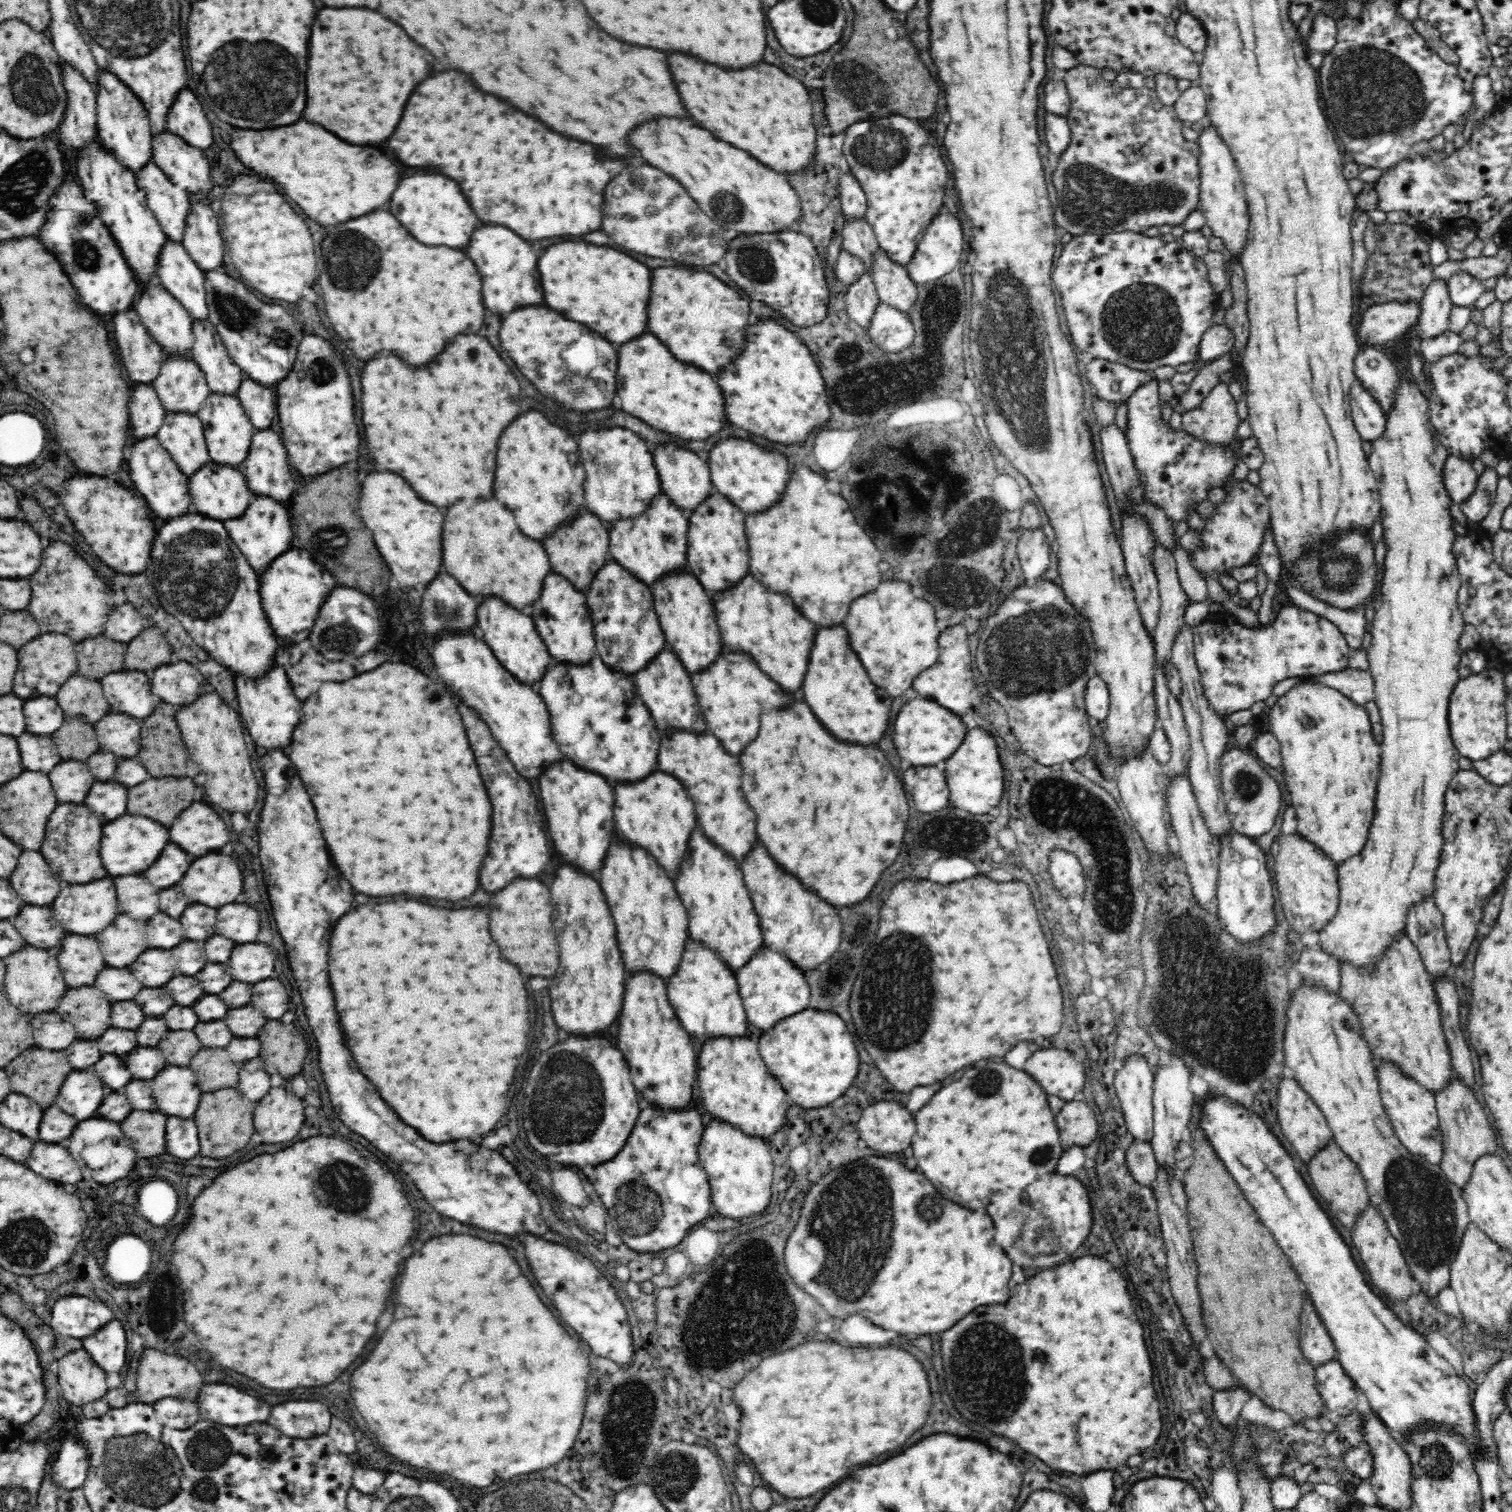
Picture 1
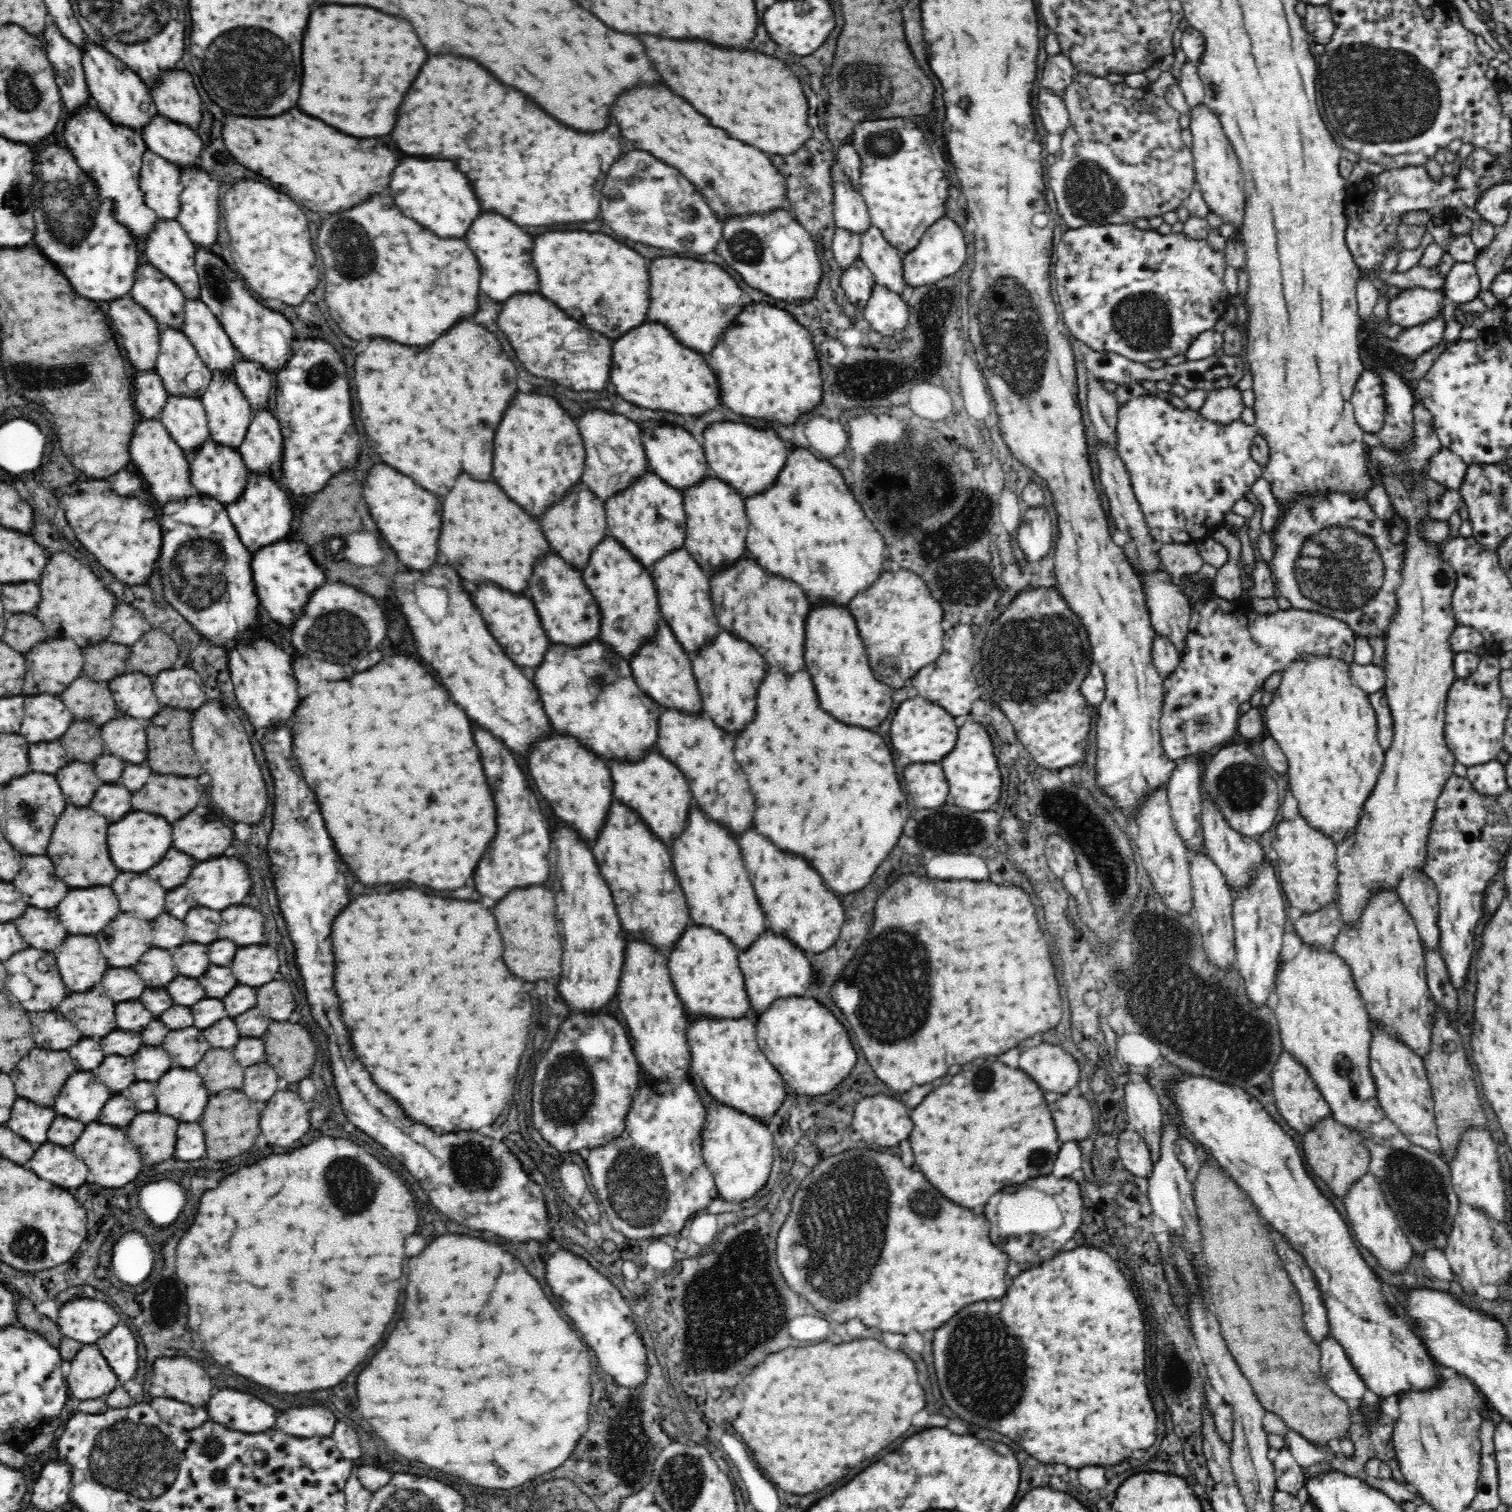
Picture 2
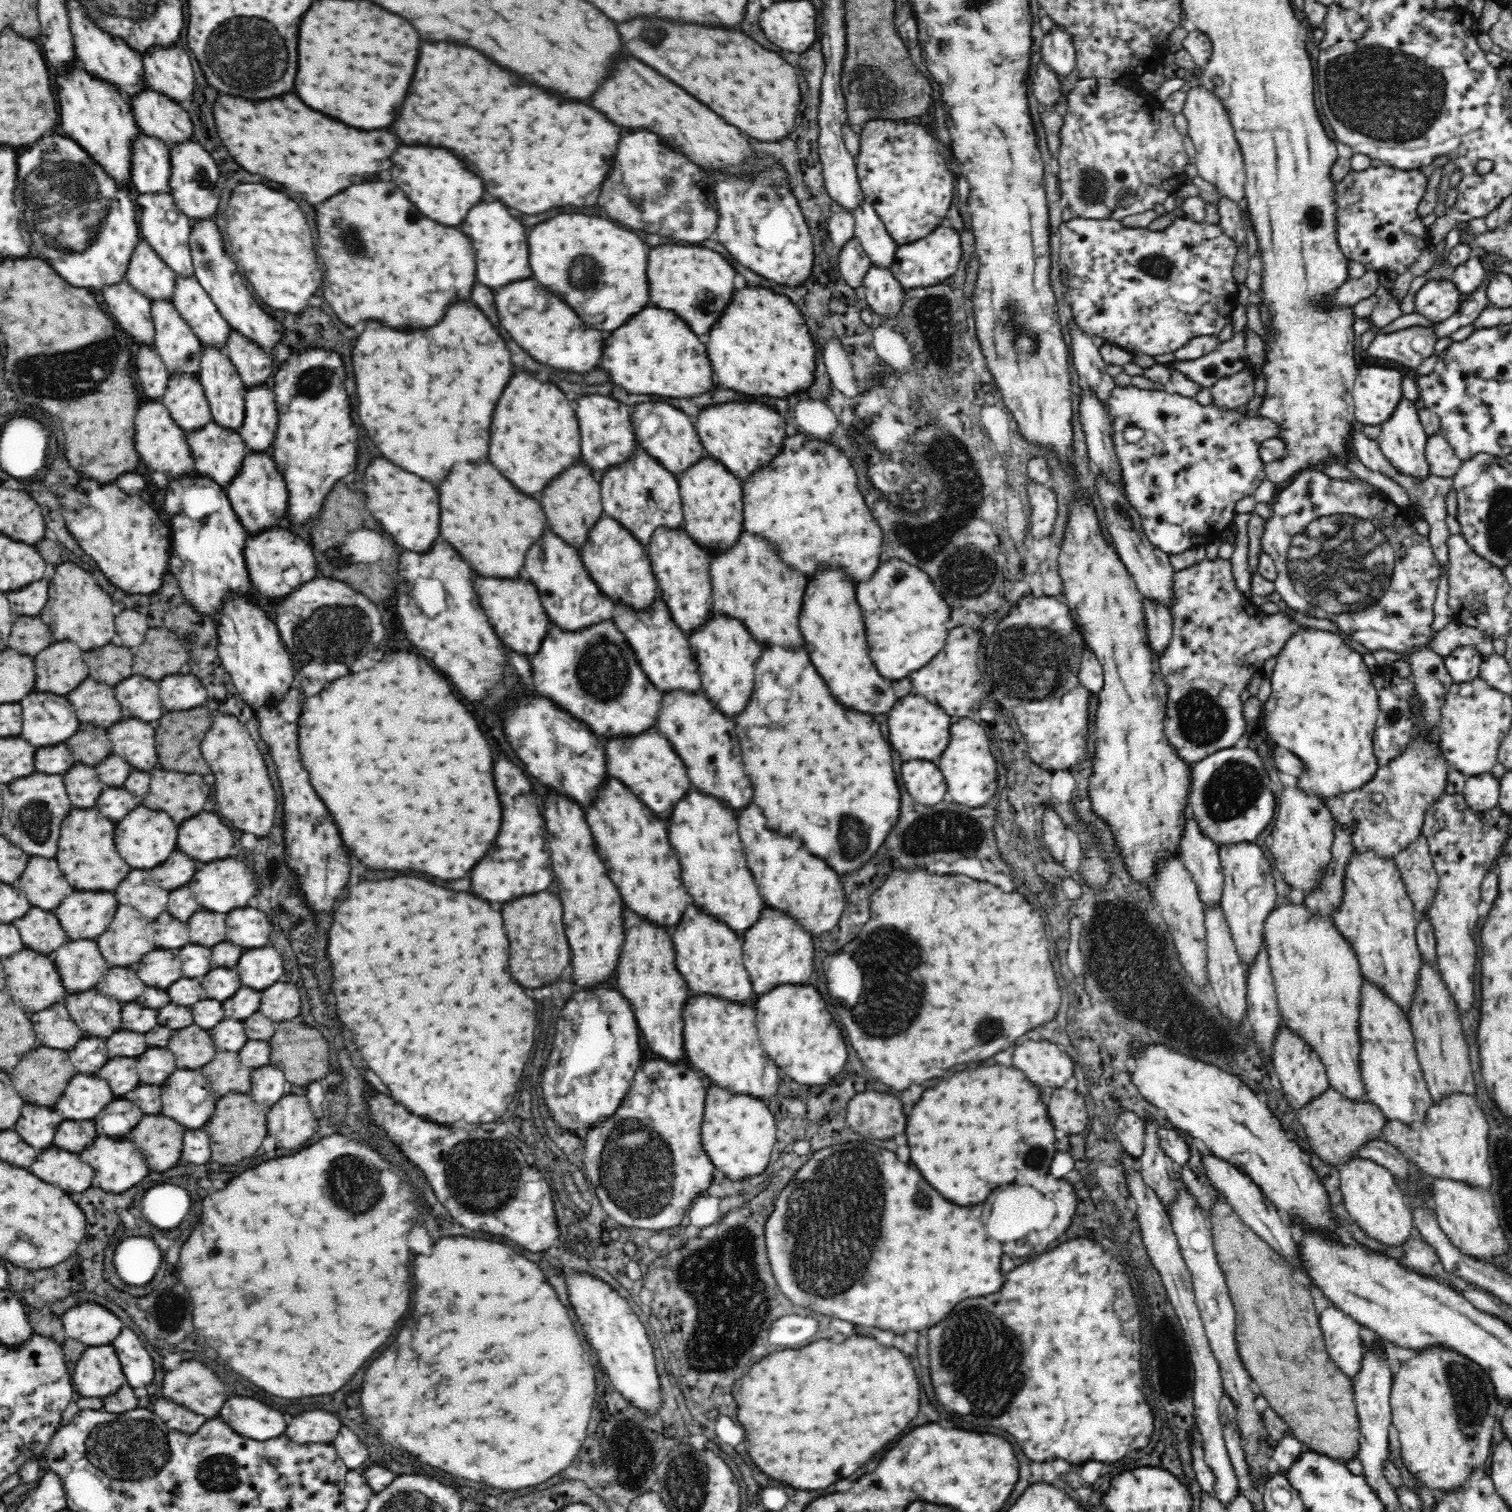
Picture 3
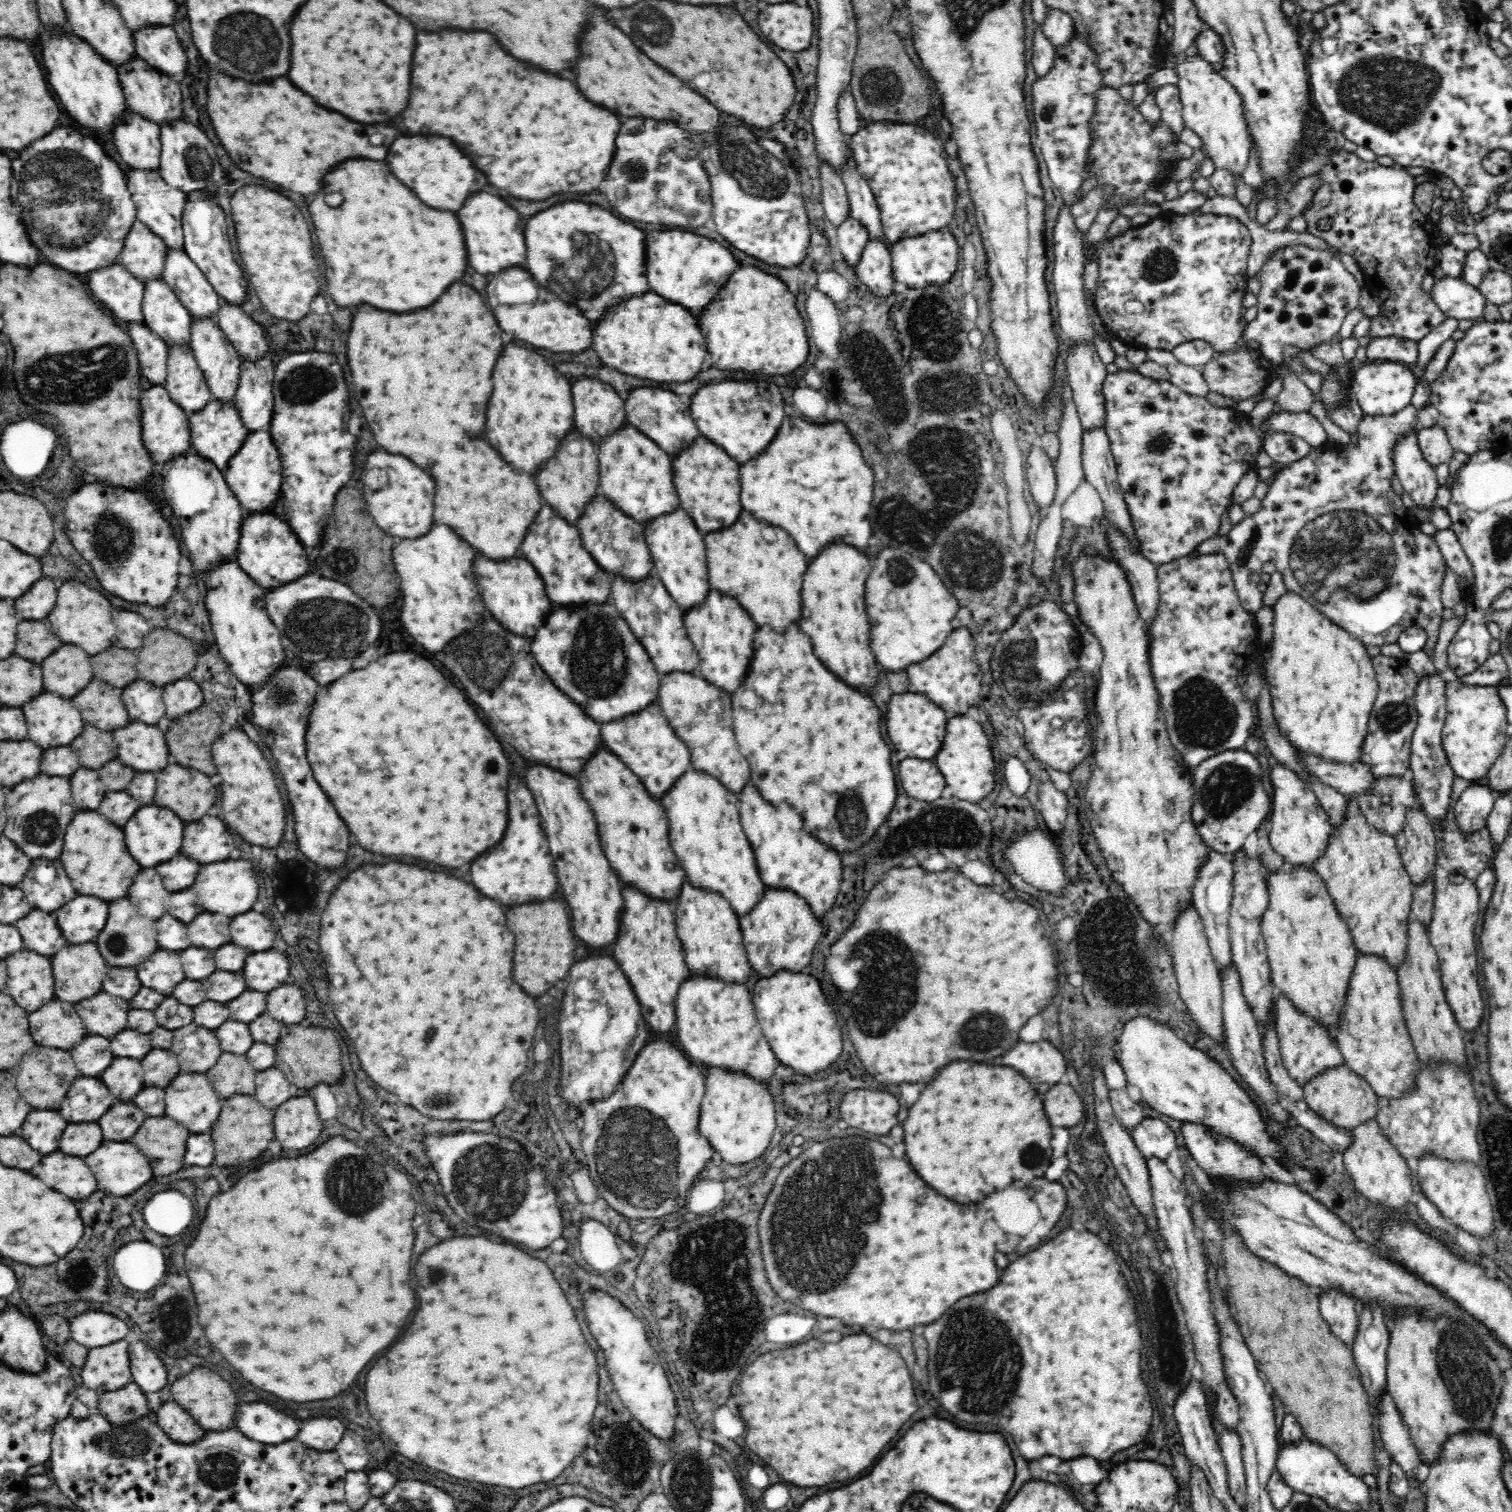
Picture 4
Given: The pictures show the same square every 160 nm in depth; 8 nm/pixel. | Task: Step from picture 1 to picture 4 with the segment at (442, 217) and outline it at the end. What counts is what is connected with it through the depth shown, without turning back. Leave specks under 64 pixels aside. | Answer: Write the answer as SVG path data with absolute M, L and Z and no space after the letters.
M402 136L396 138L394 144L388 150L388 162L392 174L404 182L414 194L436 210L448 210L458 212L464 202L480 192L486 184L486 176L478 170L474 170L474 164L470 158L466 158L448 138L442 136Z

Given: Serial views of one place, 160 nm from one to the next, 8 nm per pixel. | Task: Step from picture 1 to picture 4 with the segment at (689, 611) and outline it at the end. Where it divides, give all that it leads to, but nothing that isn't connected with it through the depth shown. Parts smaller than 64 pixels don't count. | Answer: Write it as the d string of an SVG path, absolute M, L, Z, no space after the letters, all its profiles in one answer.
M679 508L648 521L644 526L644 532L656 574L676 601L676 605L682 610L690 610L702 604L710 592L706 550L704 535L698 531L692 519Z

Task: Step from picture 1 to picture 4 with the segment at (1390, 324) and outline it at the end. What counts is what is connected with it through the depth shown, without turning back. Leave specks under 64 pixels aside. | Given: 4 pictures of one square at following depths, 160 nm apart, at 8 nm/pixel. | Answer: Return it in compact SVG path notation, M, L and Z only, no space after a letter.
M1442 276L1434 280L1430 299L1446 317L1473 320L1484 315L1486 299L1476 287L1461 278Z

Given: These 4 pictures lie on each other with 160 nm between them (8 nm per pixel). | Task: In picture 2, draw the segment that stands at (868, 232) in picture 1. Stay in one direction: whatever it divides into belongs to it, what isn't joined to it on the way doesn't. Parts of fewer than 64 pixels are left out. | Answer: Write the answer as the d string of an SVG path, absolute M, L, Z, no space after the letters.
M836 149L834 150L833 165L831 168L834 187L833 213L835 226L862 236L871 226L868 206L862 193L852 188L846 175L838 165Z

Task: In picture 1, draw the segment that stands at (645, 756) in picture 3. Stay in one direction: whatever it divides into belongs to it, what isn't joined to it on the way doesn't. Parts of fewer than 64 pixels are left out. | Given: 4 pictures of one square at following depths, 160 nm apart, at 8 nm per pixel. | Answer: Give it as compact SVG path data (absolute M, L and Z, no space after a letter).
M654 772L642 782L614 786L614 830L624 842L648 850L666 872L678 872L688 850L688 840L696 828L694 804L684 786L674 776Z

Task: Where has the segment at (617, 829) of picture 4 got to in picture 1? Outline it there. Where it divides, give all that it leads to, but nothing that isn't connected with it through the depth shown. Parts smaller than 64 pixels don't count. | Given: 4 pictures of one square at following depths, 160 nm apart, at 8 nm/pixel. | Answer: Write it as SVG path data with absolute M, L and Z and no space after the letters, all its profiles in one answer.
M618 838L612 842L604 868L599 872L600 886L614 916L616 938L626 972L648 970L662 978L676 974L688 938L688 914L668 874L652 856L648 856L648 852L628 846Z

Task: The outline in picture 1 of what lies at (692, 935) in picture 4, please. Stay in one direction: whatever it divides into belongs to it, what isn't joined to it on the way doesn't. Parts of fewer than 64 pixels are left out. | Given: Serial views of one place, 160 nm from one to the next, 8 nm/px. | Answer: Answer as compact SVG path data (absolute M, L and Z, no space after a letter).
M688 940L680 970L666 983L668 1001L676 1019L697 1047L708 1039L746 1037L748 1020L738 990L737 975L704 943Z

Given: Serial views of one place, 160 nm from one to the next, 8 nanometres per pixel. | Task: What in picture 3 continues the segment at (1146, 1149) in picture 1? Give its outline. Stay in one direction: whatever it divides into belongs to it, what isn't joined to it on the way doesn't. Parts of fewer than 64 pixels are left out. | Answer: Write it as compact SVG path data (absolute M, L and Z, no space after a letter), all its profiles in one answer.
M1124 1111L1116 1120L1114 1133L1120 1141L1121 1150L1132 1159L1139 1159L1144 1148L1144 1122L1134 1112Z

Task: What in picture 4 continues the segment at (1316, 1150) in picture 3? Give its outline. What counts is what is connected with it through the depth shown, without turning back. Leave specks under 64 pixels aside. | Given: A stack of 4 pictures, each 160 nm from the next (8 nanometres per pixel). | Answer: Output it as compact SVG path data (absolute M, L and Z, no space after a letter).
M1346 1064L1320 1073L1305 1084L1303 1091L1308 1107L1316 1115L1324 1117L1328 1123L1338 1128L1352 1132L1353 1128L1359 1127L1361 1124L1372 1119L1376 1121L1379 1107L1378 1095L1372 1091L1372 1087L1368 1086L1364 1079L1356 1075Z

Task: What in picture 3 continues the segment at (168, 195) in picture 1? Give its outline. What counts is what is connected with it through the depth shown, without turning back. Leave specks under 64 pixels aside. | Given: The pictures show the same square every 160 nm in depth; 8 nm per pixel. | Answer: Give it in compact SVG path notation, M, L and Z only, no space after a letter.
M140 133L132 143L132 186L140 194L171 194L171 147Z

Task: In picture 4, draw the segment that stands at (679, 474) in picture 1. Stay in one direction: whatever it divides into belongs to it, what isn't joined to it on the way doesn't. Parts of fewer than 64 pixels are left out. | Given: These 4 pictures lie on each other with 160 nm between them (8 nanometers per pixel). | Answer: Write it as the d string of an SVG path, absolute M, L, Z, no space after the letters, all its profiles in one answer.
M640 387L631 390L625 400L625 417L630 425L654 441L672 459L676 458L680 451L690 448L700 435L698 427L691 417L688 402L682 402L682 399L669 391L668 388L664 390L654 387Z

